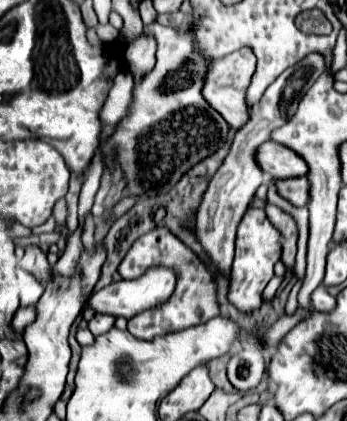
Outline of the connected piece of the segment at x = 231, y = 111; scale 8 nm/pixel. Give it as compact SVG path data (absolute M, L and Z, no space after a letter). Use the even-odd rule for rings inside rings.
M242 48L234 54L228 54L226 58L210 62L210 72L206 76L202 94L206 102L214 106L214 110L218 110L234 130L238 130L238 126L242 126L242 122L250 118L250 106L246 106L246 86L250 86L254 70L256 70L256 58L250 48Z

